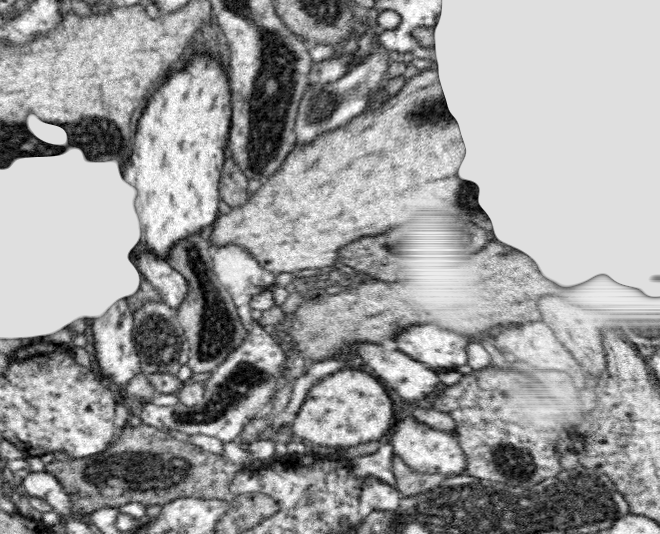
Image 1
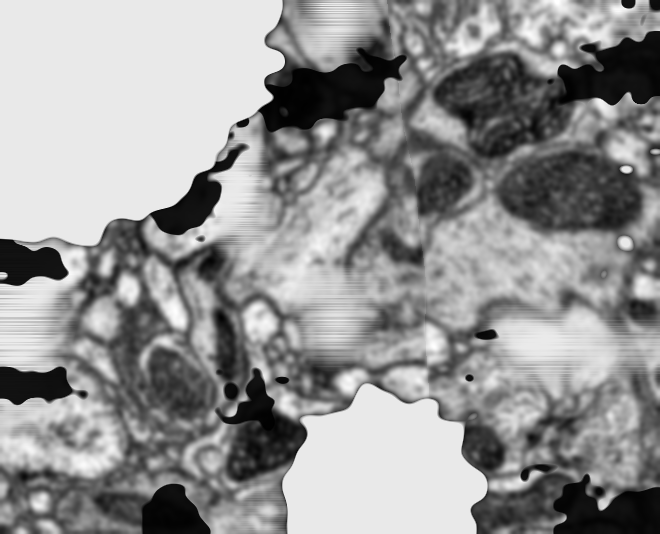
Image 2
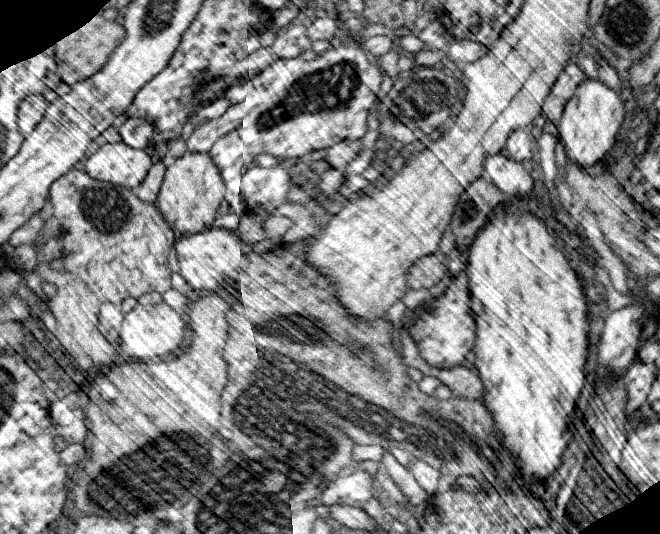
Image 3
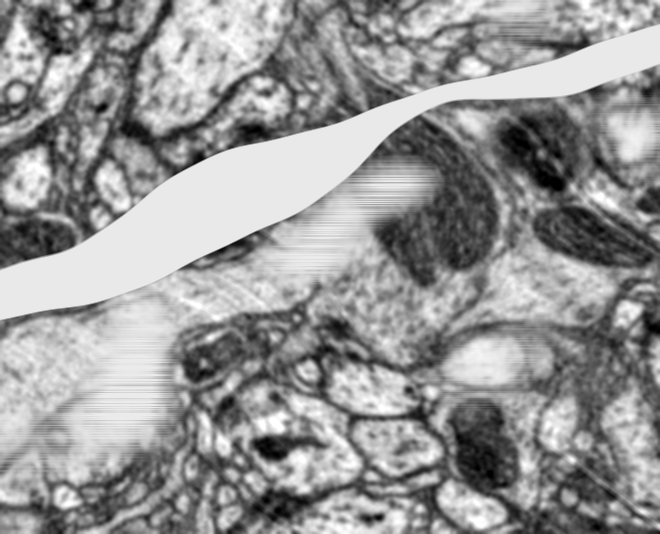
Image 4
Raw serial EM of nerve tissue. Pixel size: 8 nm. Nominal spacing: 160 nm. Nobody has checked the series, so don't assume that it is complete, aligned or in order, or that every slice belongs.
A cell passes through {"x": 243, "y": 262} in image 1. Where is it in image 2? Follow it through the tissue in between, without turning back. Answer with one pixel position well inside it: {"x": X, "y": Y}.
{"x": 259, "y": 323}

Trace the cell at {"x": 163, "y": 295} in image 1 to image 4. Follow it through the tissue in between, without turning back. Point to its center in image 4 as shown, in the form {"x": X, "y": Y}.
{"x": 108, "y": 178}

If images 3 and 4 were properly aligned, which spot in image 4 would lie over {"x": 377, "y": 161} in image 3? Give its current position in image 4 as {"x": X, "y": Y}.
{"x": 252, "y": 331}

